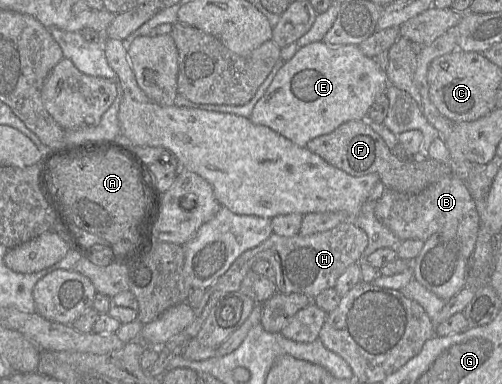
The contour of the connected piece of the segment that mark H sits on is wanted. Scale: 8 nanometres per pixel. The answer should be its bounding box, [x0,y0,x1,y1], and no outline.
[159,220,367,355]

